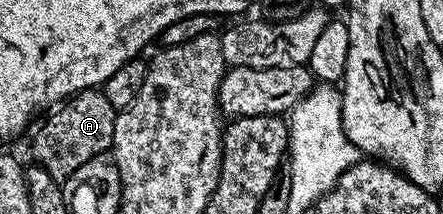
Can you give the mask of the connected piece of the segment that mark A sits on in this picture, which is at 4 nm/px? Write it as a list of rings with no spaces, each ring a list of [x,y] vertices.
[[[99,88],[80,90],[70,100],[64,101],[55,112],[49,118],[42,119],[43,127],[36,132],[31,142],[31,154],[35,157],[32,158],[34,165],[45,168],[53,180],[63,184],[73,172],[77,172],[77,168],[81,168],[81,164],[85,164],[85,160],[93,160],[93,156],[111,150],[117,112],[113,104],[105,100]]]

